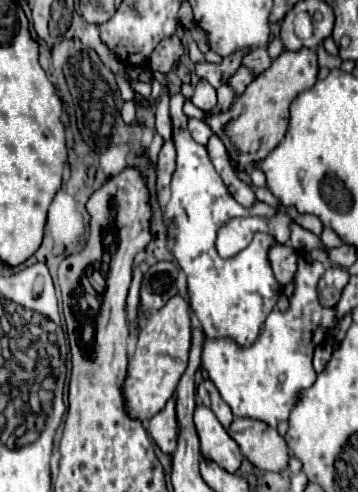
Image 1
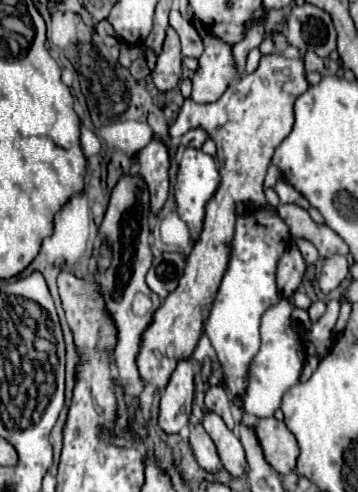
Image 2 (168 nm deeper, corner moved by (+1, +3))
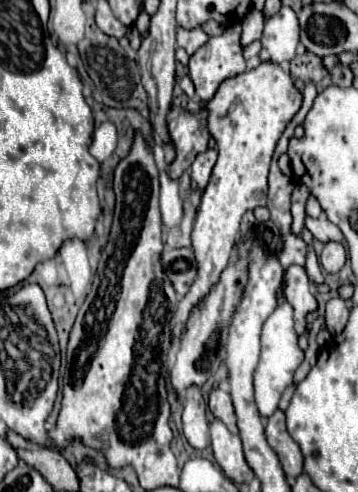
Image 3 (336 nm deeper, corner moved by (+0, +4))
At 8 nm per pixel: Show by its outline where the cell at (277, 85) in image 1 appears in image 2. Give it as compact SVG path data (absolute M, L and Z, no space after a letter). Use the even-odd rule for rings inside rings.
M270 53L260 59L260 65L254 73L244 75L242 79L228 85L228 89L216 103L200 105L192 99L186 99L176 121L168 129L170 137L182 137L192 127L204 129L218 147L216 159L222 183L216 195L206 205L206 221L202 235L194 243L192 255L186 261L186 269L180 277L178 287L162 301L162 305L154 313L154 319L142 333L136 365L142 381L154 383L158 393L168 385L176 365L184 359L190 359L198 343L198 337L204 327L202 323L208 315L208 309L228 265L228 241L232 239L236 219L234 205L238 201L252 201L256 207L272 209L264 197L262 181L276 147L292 131L292 105L296 97L302 95L306 89L308 81L304 73L304 61L300 57L286 59L278 53Z

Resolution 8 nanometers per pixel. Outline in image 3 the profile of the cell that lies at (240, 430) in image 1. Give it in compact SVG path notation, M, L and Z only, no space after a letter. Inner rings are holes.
M277 410L273 416L269 416L265 426L265 436L269 446L277 452L283 470L287 476L299 476L303 472L303 456L297 446L297 442L289 436L285 428L285 414L283 410Z

